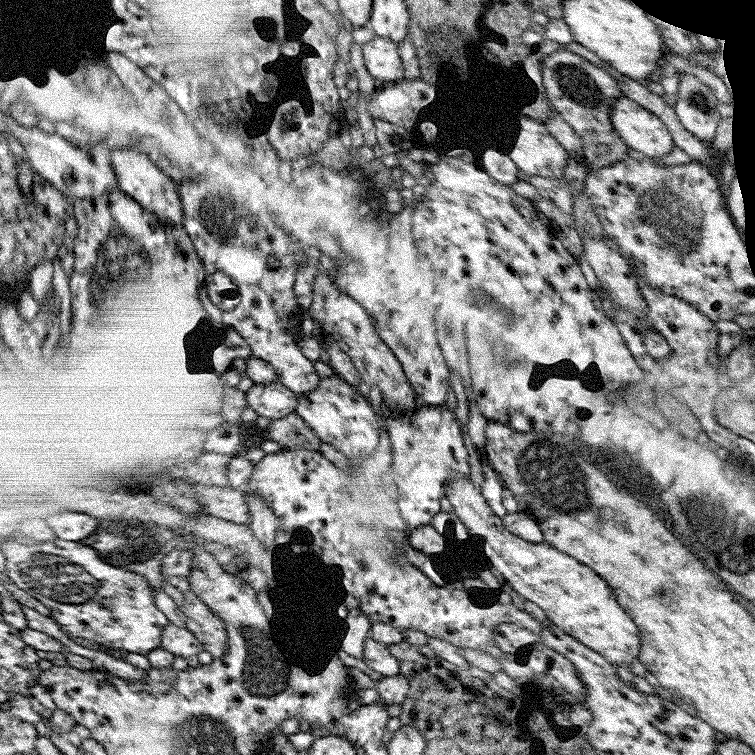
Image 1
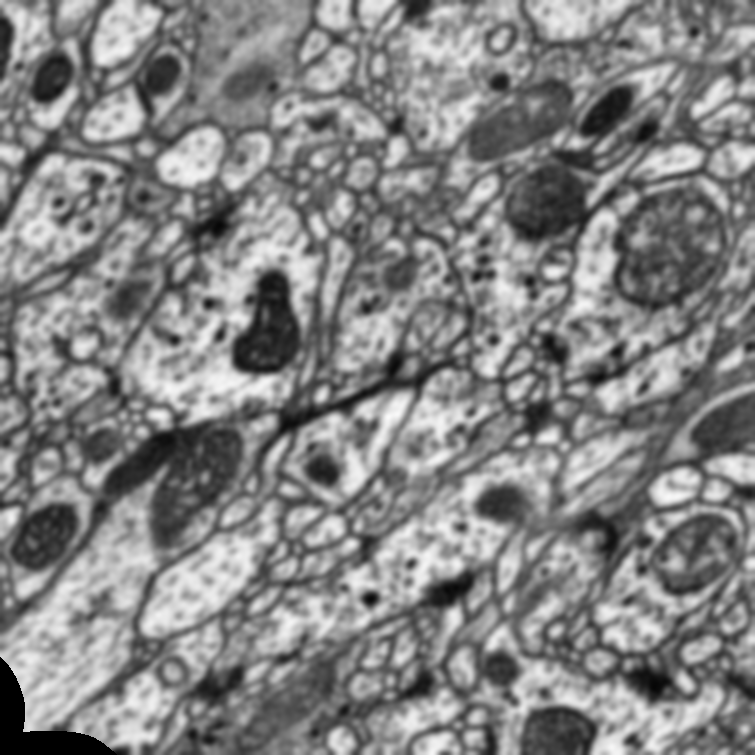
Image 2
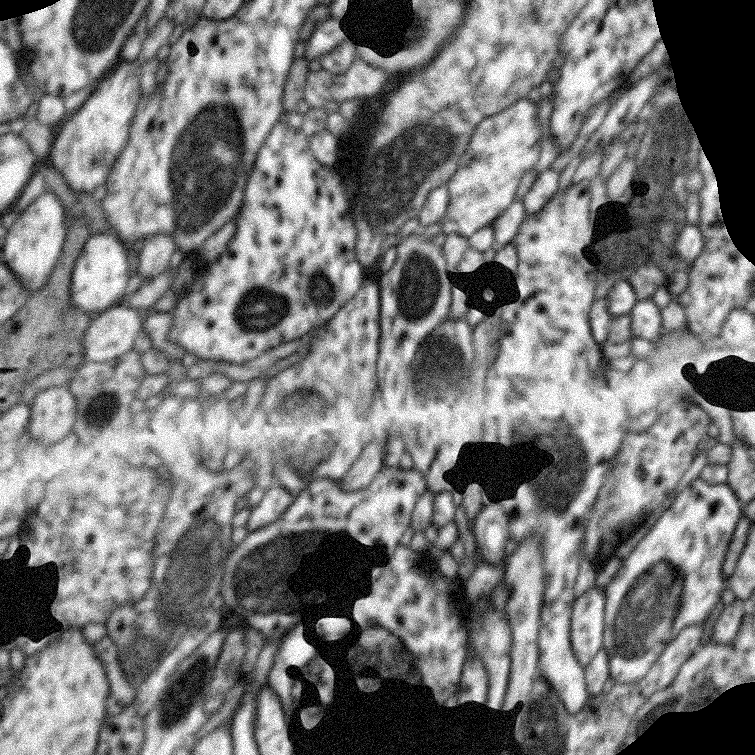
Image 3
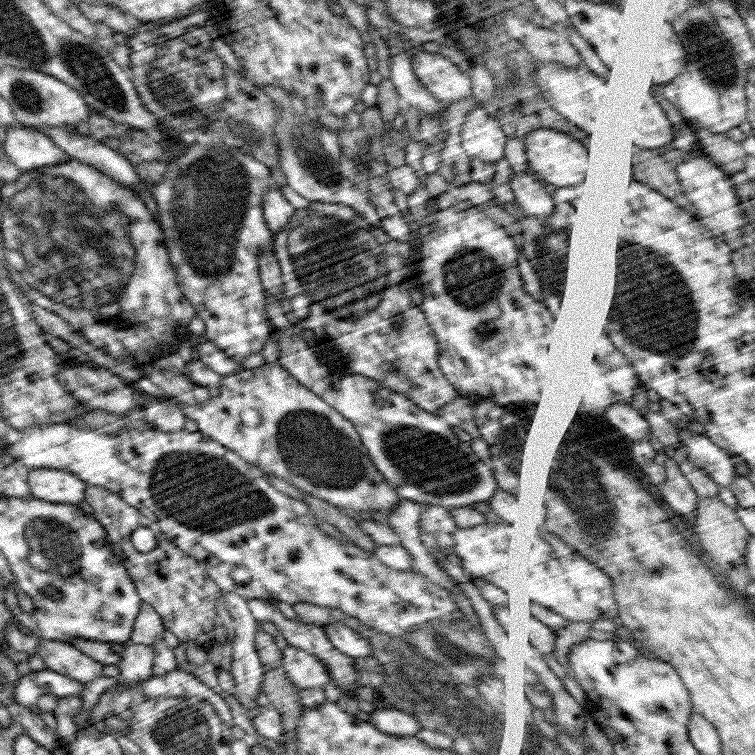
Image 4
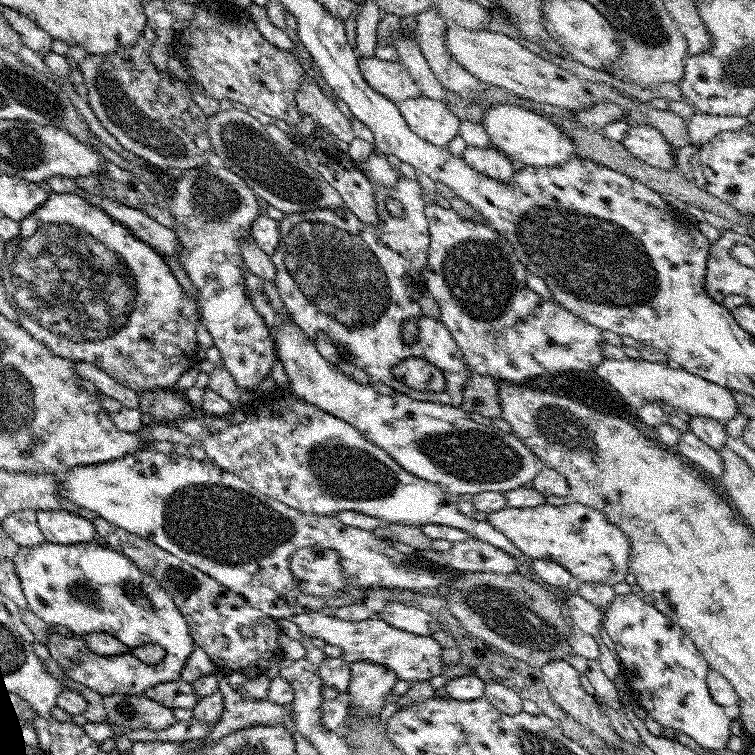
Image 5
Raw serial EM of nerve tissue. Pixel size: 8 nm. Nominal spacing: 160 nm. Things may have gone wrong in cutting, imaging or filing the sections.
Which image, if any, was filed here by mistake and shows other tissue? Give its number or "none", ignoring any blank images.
none

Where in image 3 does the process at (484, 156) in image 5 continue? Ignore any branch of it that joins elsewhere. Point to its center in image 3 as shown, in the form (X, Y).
(154, 260)

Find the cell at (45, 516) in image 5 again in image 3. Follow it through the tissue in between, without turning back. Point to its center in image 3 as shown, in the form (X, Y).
(587, 633)

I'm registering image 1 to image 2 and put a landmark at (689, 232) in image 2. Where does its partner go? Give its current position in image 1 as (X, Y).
(105, 262)

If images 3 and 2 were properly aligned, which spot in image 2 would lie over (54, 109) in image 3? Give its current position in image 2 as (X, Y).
(23, 166)

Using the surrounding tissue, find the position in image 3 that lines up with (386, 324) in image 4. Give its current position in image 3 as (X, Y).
(327, 368)

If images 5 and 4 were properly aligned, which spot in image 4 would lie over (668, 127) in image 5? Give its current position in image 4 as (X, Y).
(722, 159)

